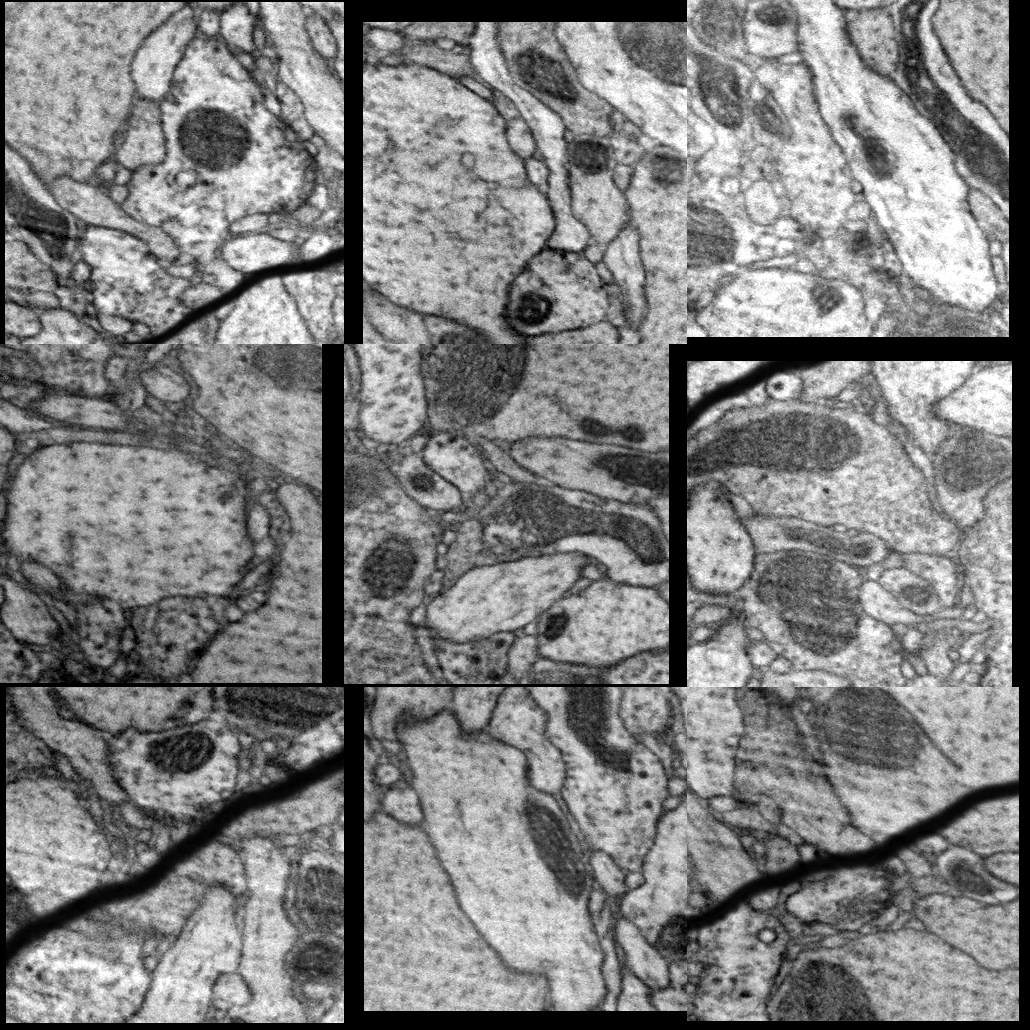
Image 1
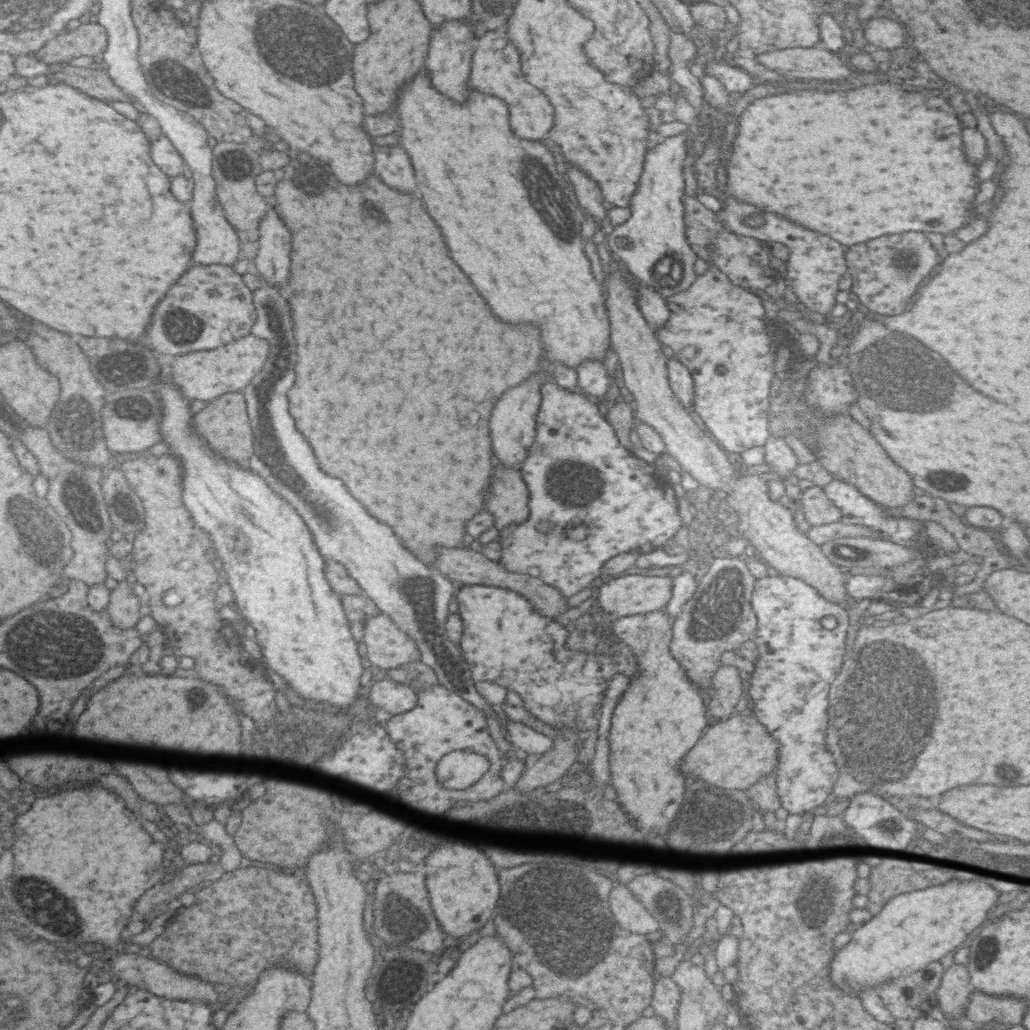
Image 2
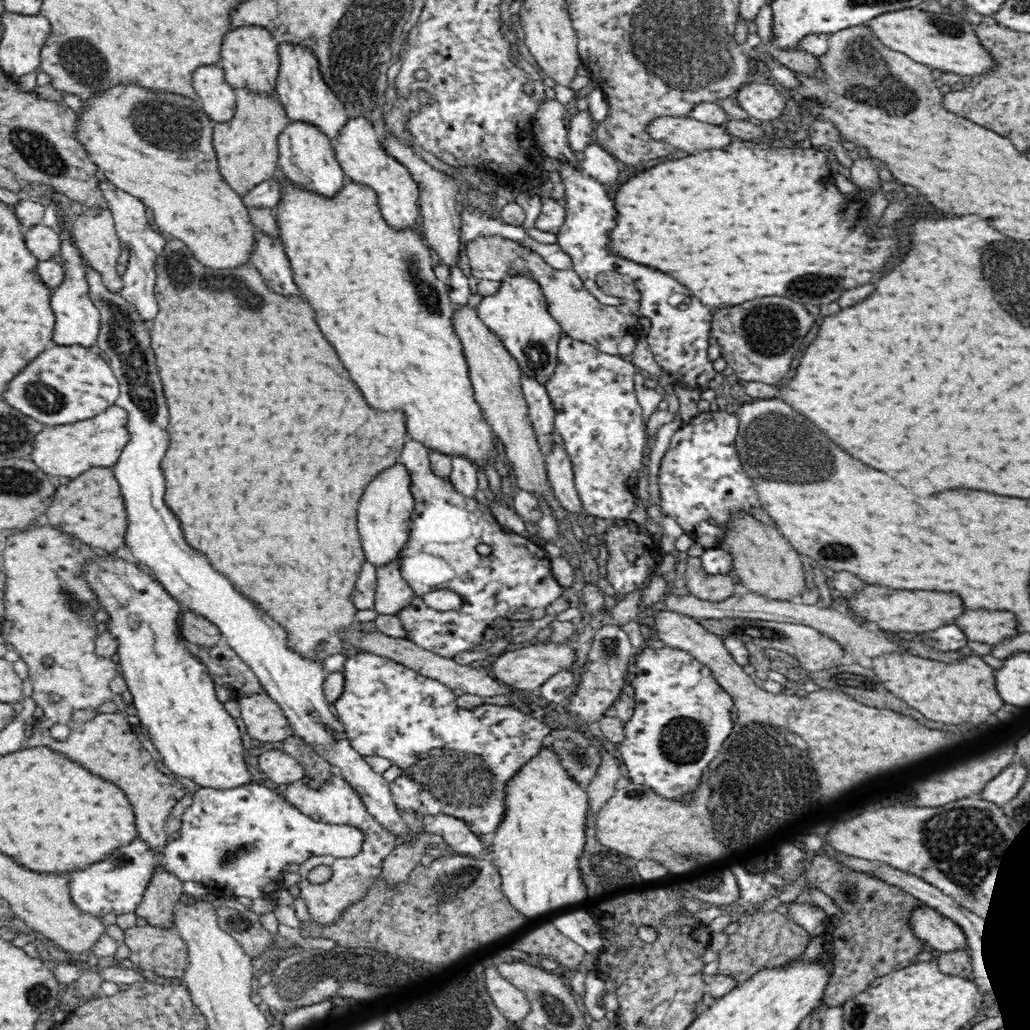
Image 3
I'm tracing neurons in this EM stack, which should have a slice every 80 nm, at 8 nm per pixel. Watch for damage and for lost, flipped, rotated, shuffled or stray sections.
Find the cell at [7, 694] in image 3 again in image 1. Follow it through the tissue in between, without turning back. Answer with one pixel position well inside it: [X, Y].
[764, 205]

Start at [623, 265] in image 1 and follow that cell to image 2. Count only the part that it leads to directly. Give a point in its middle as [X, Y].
[273, 261]

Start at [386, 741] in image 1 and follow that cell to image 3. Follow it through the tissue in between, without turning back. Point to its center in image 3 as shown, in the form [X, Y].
[247, 147]

